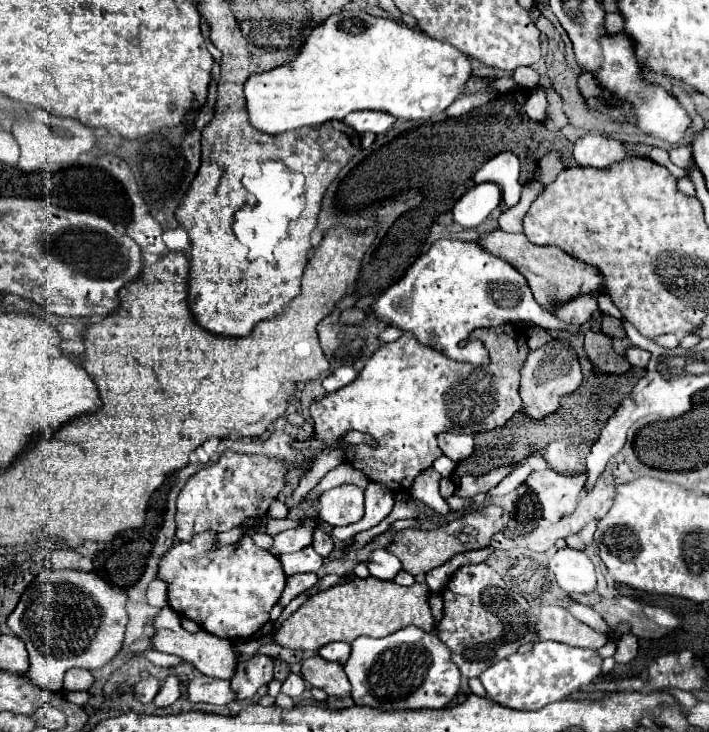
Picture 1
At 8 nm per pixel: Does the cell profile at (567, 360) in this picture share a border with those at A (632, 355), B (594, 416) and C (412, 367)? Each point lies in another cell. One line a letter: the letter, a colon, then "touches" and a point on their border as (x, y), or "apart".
A: apart
B: touches (559, 401)
C: touches (519, 381)

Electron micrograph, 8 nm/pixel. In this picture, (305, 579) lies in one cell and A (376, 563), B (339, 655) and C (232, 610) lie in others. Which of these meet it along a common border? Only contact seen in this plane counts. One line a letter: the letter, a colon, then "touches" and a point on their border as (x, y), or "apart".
A: apart
B: apart
C: touches (283, 589)

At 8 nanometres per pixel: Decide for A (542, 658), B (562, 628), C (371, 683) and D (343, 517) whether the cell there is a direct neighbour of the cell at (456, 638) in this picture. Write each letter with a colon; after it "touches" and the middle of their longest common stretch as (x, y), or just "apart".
A: touches (497, 662)
B: touches (533, 625)
C: touches (449, 652)
D: apart

